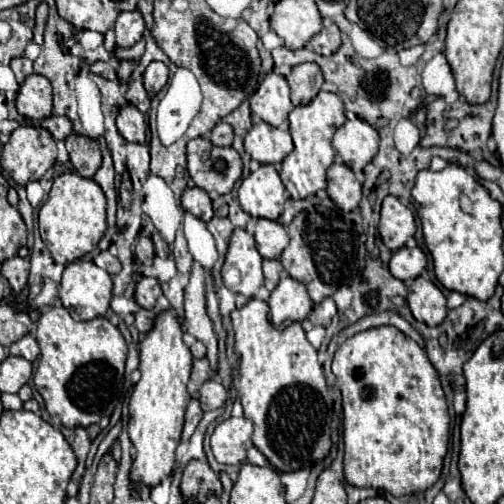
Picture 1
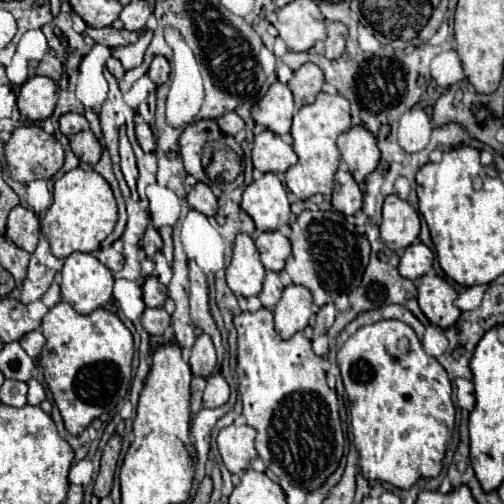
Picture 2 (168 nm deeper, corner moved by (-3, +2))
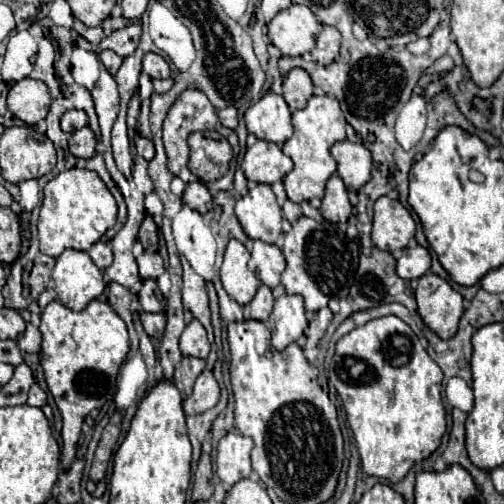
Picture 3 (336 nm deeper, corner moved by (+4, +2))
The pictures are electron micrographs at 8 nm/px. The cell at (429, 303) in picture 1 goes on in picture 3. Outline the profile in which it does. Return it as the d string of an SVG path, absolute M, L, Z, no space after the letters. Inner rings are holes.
M426 273L418 279L416 287L418 313L422 321L440 337L448 339L456 333L456 325L464 313L462 295L450 287L450 283L434 273Z

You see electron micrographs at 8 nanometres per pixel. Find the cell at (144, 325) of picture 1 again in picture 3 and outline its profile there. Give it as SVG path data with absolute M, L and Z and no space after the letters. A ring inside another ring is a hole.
M140 313L140 321L142 321L144 331L150 337L162 339L164 329L166 329L166 317L164 317L164 313Z

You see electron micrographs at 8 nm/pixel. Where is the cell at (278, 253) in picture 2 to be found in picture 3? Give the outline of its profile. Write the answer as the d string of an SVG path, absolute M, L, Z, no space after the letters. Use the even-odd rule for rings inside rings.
M254 241L252 247L252 259L250 259L250 269L256 273L256 277L274 289L280 283L280 273L284 271L286 261L278 245L264 243L264 241Z

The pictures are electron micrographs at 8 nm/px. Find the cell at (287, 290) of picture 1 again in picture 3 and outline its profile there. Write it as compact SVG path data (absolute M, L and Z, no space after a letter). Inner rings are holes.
M288 293L278 297L266 325L272 331L272 345L276 349L282 351L288 343L296 341L308 327L302 297Z

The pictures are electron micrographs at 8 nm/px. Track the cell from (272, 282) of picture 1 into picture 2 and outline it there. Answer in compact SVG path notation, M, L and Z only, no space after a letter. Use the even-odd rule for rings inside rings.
M267 271L265 281L263 281L263 291L259 293L261 305L265 309L273 309L279 303L281 293L283 293L283 283L279 281L279 275L273 273L273 271Z

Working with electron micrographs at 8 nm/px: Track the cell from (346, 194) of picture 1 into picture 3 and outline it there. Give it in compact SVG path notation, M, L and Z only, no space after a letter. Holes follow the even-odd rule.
M334 173L326 183L326 195L322 199L320 211L322 217L332 223L346 223L352 213L352 205L348 201L348 189L344 187L344 181L340 179L338 173Z

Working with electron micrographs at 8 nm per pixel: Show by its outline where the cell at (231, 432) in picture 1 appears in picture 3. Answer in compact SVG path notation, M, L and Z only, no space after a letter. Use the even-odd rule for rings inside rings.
M236 429L228 431L220 443L218 443L218 455L216 455L216 473L218 477L234 485L236 481L248 477L252 473L250 467L250 451L254 447L254 441L250 437L240 435Z

